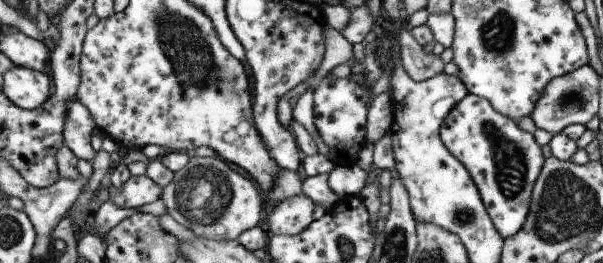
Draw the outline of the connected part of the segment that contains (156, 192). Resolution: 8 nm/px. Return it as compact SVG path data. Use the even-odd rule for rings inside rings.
M146 174L131 176L120 188L110 183L109 201L121 208L139 208L163 198L164 189Z

